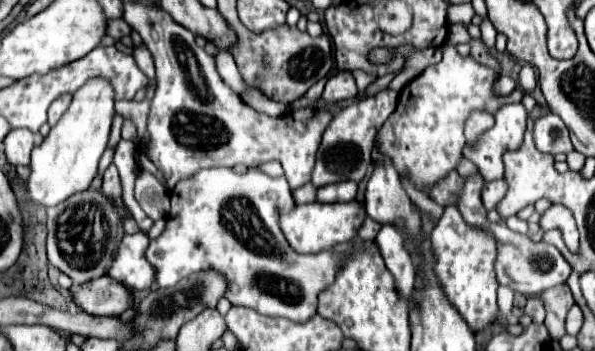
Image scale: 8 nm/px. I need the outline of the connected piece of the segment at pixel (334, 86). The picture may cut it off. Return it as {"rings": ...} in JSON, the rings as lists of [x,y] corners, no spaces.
{"rings":[[[339,71],[333,77],[329,77],[329,81],[325,85],[325,91],[323,91],[323,99],[329,101],[329,103],[335,103],[335,101],[351,99],[357,93],[359,93],[359,89],[355,85],[353,73],[351,71]]]}

